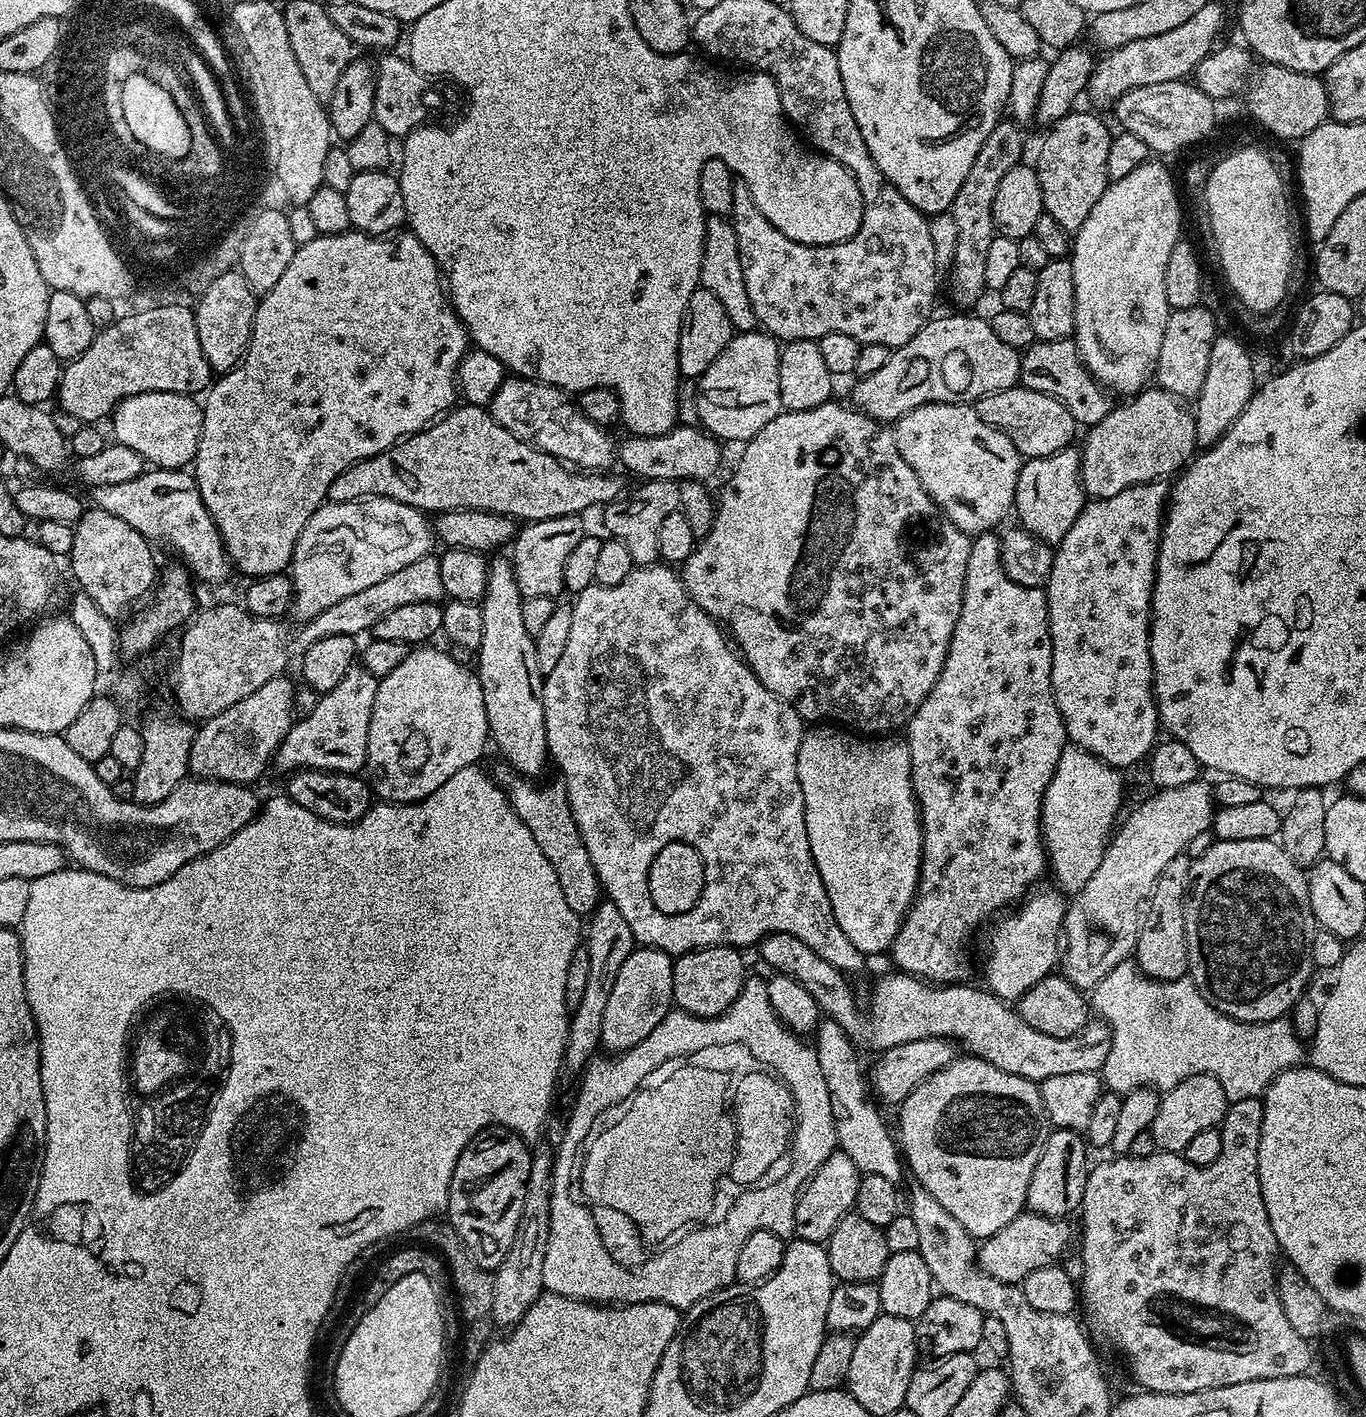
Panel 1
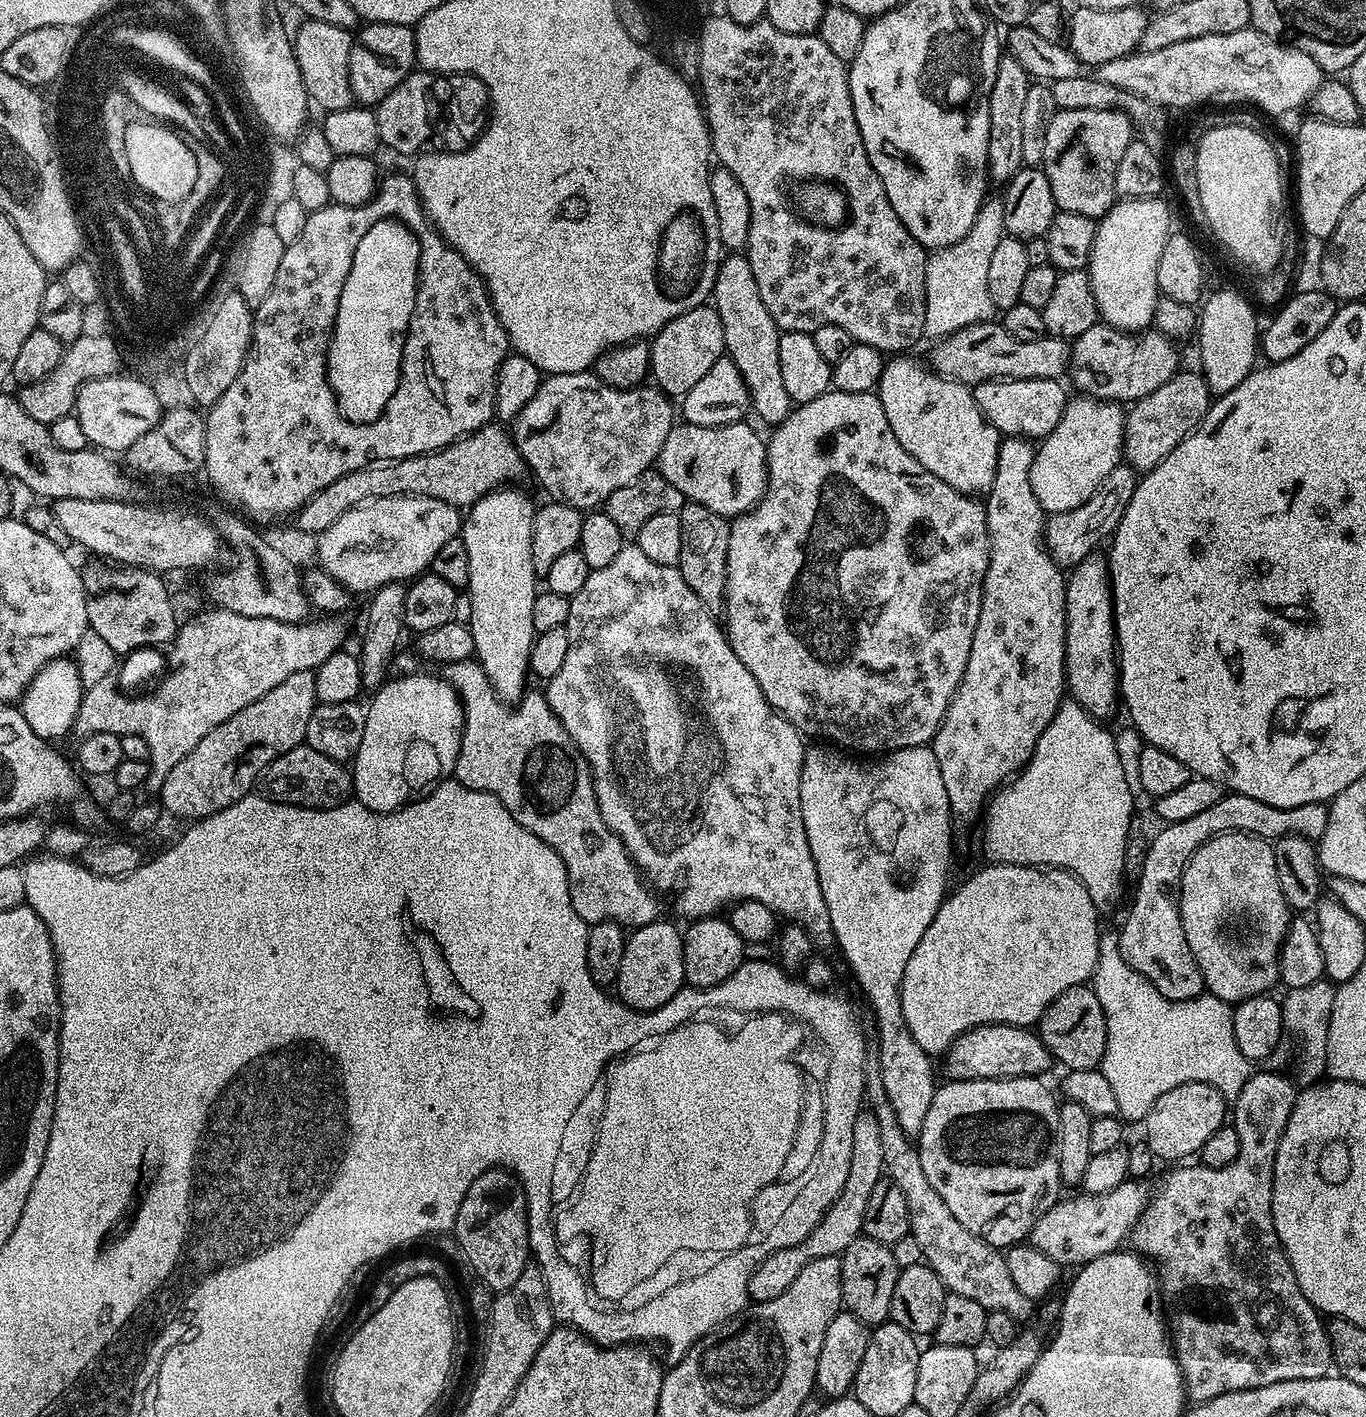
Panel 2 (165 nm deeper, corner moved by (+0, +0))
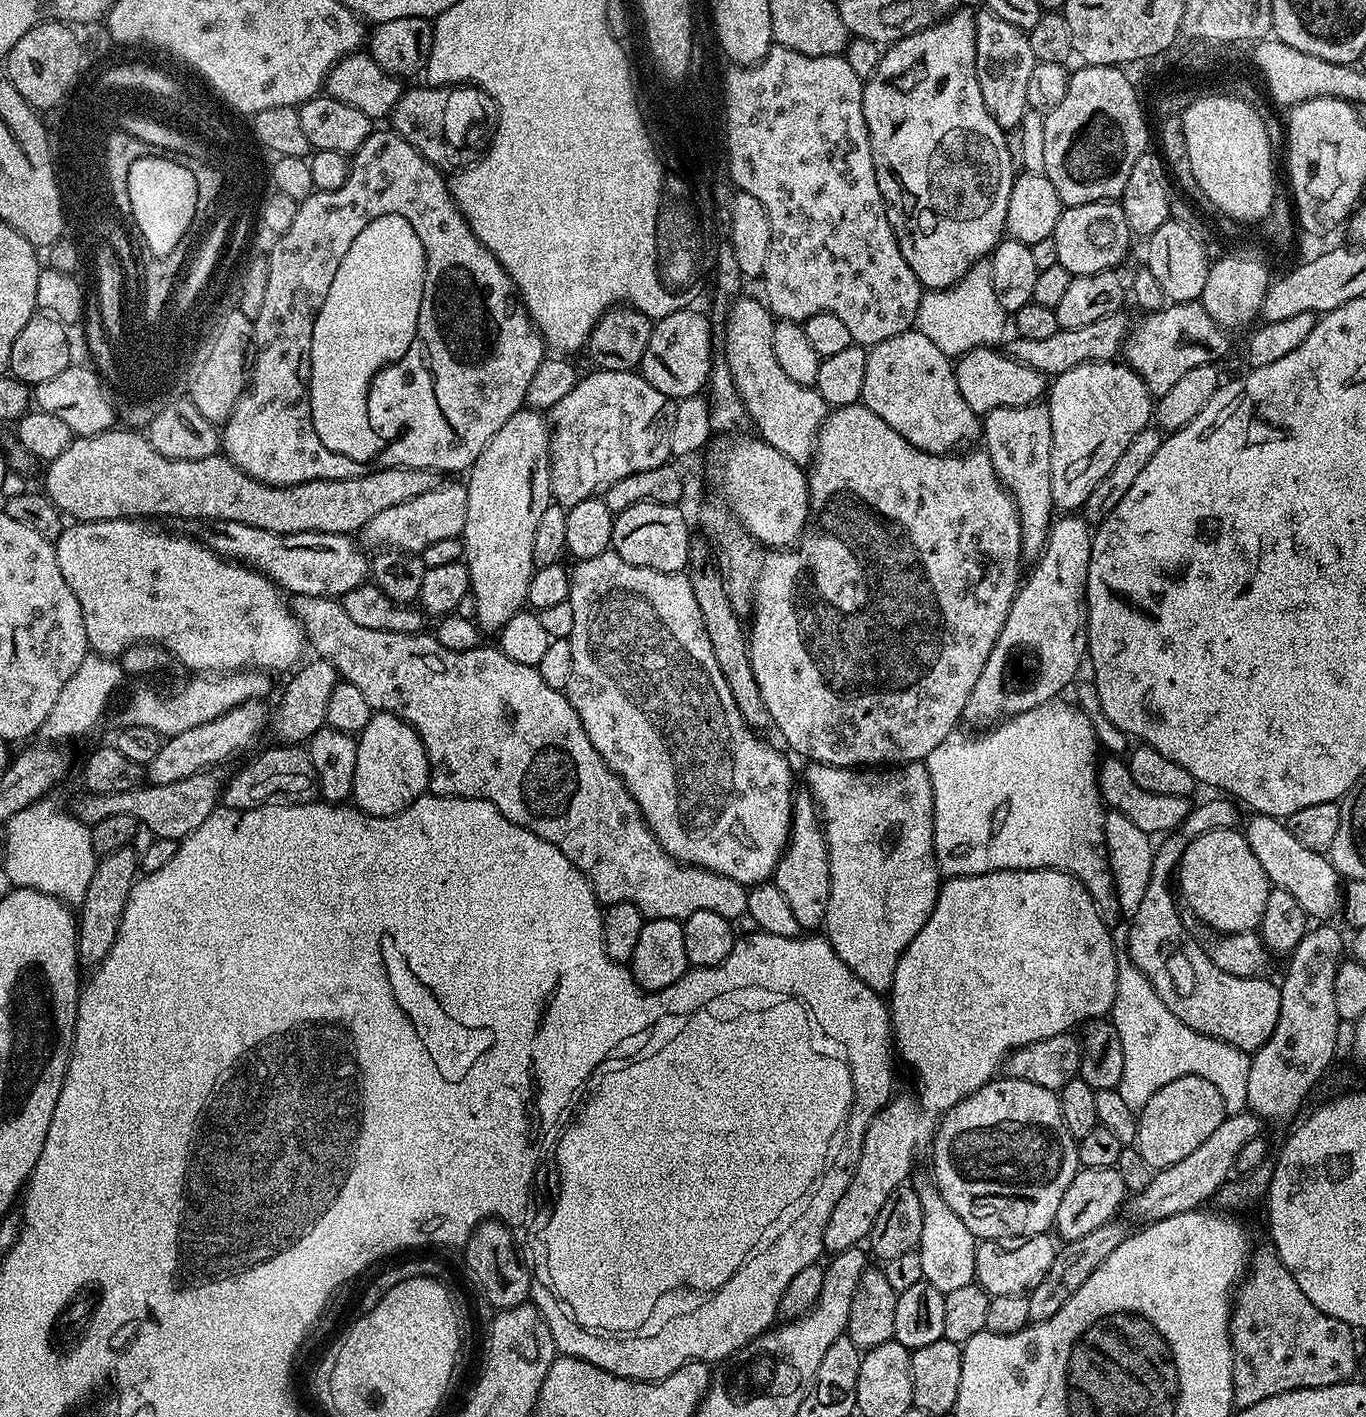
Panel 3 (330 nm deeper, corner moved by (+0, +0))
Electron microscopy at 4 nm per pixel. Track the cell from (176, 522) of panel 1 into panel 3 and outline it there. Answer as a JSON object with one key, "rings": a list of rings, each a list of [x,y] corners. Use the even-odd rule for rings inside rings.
{"rings":[[[292,596],[290,600],[292,613],[296,615],[296,620],[304,627],[304,635],[317,657],[330,666],[336,668],[336,675],[341,681],[358,686],[359,692],[366,697],[366,702],[376,712],[389,712],[398,718],[402,718],[406,723],[415,728],[417,734],[422,738],[424,749],[428,755],[428,792],[433,796],[463,796],[466,800],[488,800],[512,824],[522,826],[538,838],[558,846],[566,858],[576,867],[585,878],[592,883],[592,889],[601,905],[607,906],[618,902],[630,902],[638,906],[638,910],[645,918],[657,920],[658,918],[670,918],[671,920],[684,921],[690,918],[690,914],[698,914],[698,910],[714,910],[714,914],[722,914],[722,918],[733,922],[739,921],[739,916],[743,917],[747,910],[747,898],[749,889],[745,885],[734,882],[734,878],[726,878],[718,875],[717,872],[707,872],[704,868],[695,868],[692,864],[682,864],[676,860],[656,841],[654,833],[648,829],[648,823],[644,821],[644,816],[640,813],[640,807],[634,802],[634,798],[626,790],[626,786],[621,782],[620,777],[608,769],[608,763],[594,750],[574,706],[568,700],[564,692],[554,690],[546,686],[539,667],[531,668],[525,664],[514,662],[514,658],[508,656],[507,651],[496,648],[484,648],[477,646],[470,650],[455,652],[446,650],[436,641],[432,634],[398,634],[397,632],[383,632],[382,630],[366,630],[366,626],[358,626],[358,622],[353,622],[350,614],[346,614],[343,603],[339,599],[331,596]]]}

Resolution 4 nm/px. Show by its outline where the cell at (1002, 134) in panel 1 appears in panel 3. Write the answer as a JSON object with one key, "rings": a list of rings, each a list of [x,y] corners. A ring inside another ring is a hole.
{"rings":[[[987,10],[975,13],[976,17],[976,73],[978,86],[982,90],[982,102],[990,110],[990,118],[1002,129],[1020,126],[1022,118],[1030,111],[1026,102],[1026,89],[1036,59],[1030,50],[1028,33],[1010,22],[998,18],[998,14]]]}

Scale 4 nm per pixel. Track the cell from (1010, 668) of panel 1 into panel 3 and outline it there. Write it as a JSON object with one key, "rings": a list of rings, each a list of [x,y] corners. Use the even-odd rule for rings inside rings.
{"rings":[[[1047,403],[1030,406],[999,408],[983,413],[982,441],[990,462],[1005,490],[1016,503],[1022,534],[1022,556],[1035,561],[1048,537],[1048,528],[1054,519],[1054,505],[1050,490],[1050,454],[1052,453],[1052,427]]]}

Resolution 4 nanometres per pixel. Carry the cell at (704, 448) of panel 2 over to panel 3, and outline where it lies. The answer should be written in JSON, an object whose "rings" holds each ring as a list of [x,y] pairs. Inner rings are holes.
{"rings":[[[744,434],[725,435],[718,444],[712,448],[713,480],[720,486],[723,503],[728,505],[733,514],[740,520],[742,526],[761,545],[769,544],[772,550],[784,550],[795,545],[803,536],[805,527],[810,519],[808,514],[808,478],[805,469],[795,464],[782,450],[774,450],[766,441]]]}

